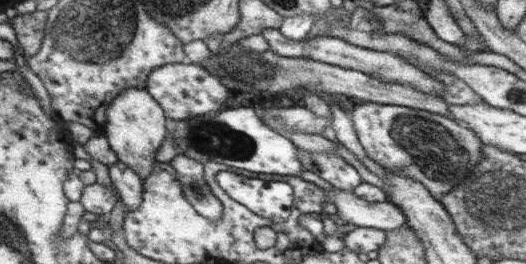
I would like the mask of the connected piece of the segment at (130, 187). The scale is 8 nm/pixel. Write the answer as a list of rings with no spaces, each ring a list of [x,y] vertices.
[[[118,161],[109,168],[109,176],[114,188],[117,189],[126,212],[137,210],[143,202],[142,179],[123,162]]]

